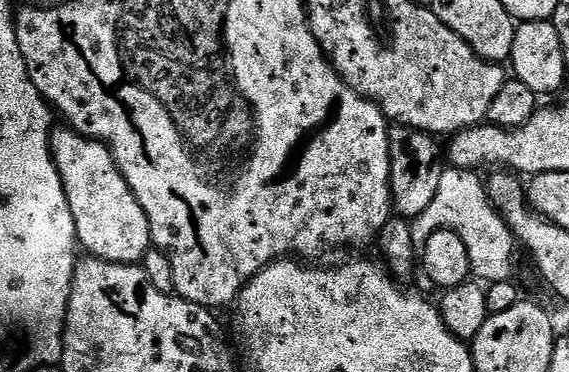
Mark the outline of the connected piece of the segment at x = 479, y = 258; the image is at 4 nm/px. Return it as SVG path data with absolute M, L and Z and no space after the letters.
M443 169L440 176L440 185L432 204L420 212L410 222L412 240L415 247L422 248L434 232L451 230L460 236L467 248L467 257L470 259L470 269L475 279L483 283L508 282L514 274L514 246L516 239L510 227L506 225L501 214L494 208L490 200L487 183L481 173L473 170Z

